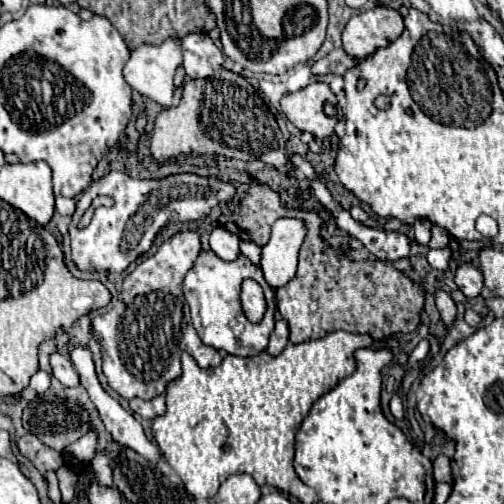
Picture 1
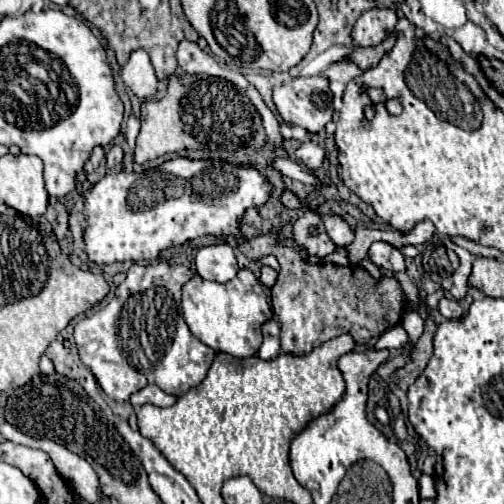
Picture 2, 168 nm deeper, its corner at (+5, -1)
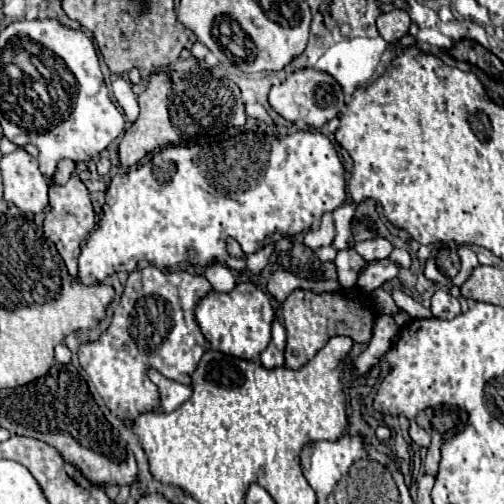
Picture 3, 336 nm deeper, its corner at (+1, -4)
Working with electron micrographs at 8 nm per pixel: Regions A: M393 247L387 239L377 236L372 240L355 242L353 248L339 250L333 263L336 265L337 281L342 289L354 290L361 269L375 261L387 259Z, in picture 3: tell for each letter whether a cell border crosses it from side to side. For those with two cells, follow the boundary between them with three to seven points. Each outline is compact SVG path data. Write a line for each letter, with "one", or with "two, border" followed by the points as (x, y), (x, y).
A: two, border (353, 246), (366, 260), (373, 262)

